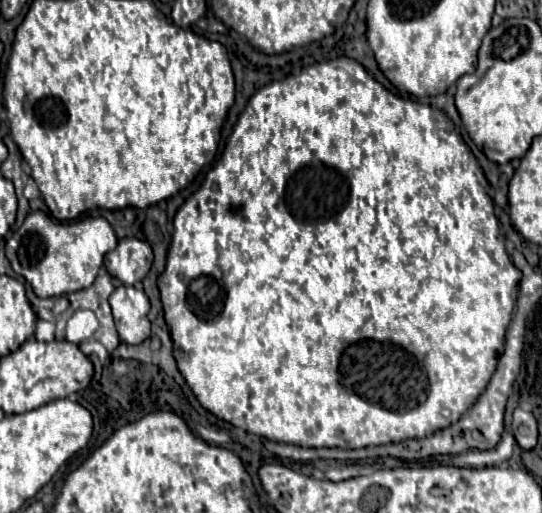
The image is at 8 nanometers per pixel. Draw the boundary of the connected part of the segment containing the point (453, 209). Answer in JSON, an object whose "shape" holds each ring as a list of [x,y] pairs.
{"shape":[[[338,57],[338,59],[324,61],[324,63],[314,63],[310,67],[304,67],[298,75],[290,75],[282,81],[276,81],[276,83],[270,83],[270,85],[264,85],[262,89],[258,89],[258,93],[254,93],[254,97],[250,97],[246,109],[240,113],[238,123],[234,125],[234,131],[228,137],[226,149],[224,149],[218,165],[206,175],[202,187],[178,209],[178,213],[174,217],[174,233],[172,233],[172,243],[170,243],[170,251],[168,251],[168,263],[166,263],[164,273],[158,279],[158,289],[160,289],[162,305],[164,305],[164,317],[166,317],[166,323],[170,327],[172,341],[174,341],[174,359],[176,359],[178,369],[180,369],[182,377],[186,379],[188,387],[192,389],[192,393],[200,401],[200,405],[204,409],[208,409],[210,413],[214,413],[218,419],[224,419],[234,427],[240,427],[248,433],[270,439],[270,441],[264,441],[266,449],[270,453],[278,455],[280,459],[290,459],[290,461],[314,461],[320,457],[318,449],[304,449],[304,447],[340,447],[340,449],[322,449],[322,459],[338,459],[338,461],[370,459],[370,453],[358,453],[358,449],[368,447],[368,445],[380,445],[380,447],[374,447],[374,453],[386,453],[386,449],[382,449],[382,445],[398,443],[398,441],[406,441],[406,439],[430,437],[438,429],[444,429],[446,425],[450,425],[452,415],[462,415],[470,405],[474,405],[474,401],[486,389],[486,385],[496,369],[498,355],[504,347],[504,335],[506,335],[506,329],[508,329],[508,323],[512,317],[516,297],[518,297],[518,281],[522,277],[506,253],[504,235],[500,233],[500,225],[498,225],[498,219],[494,215],[494,201],[492,201],[490,193],[492,193],[492,187],[486,181],[476,157],[472,155],[472,151],[468,149],[468,145],[462,141],[460,133],[456,131],[454,123],[446,115],[442,115],[440,111],[434,111],[430,105],[420,105],[420,103],[414,103],[410,99],[406,101],[406,99],[396,97],[382,83],[378,83],[358,61],[354,61],[350,57]]]}

